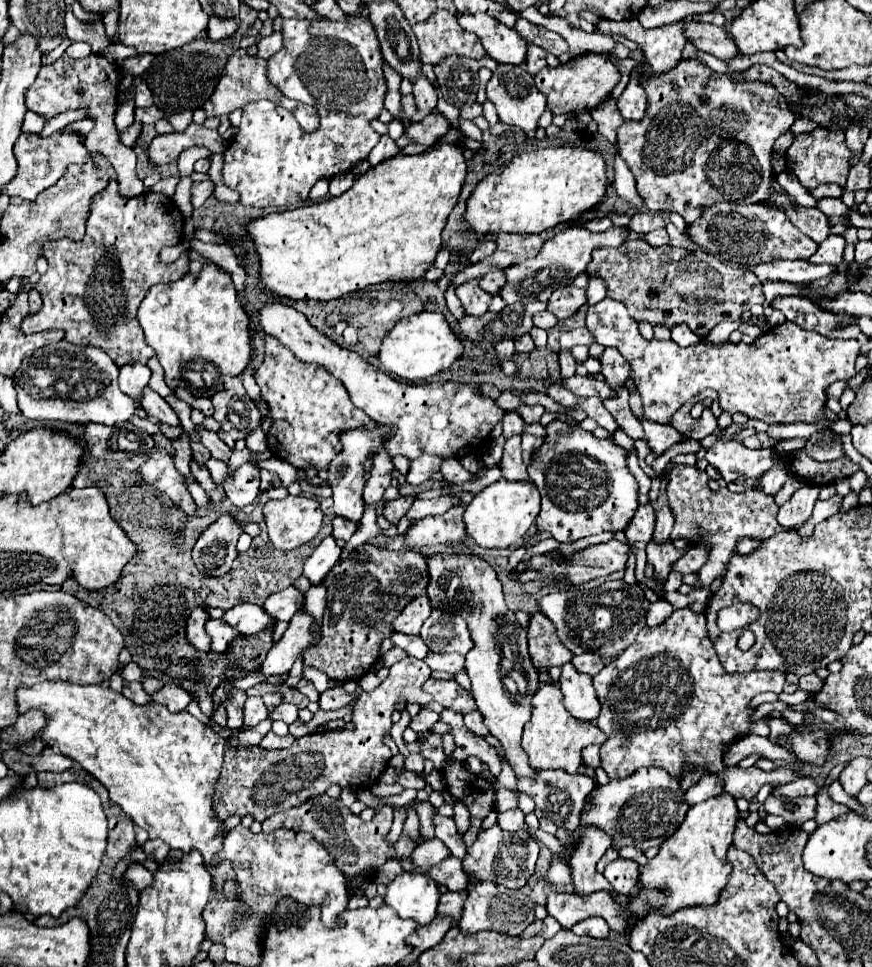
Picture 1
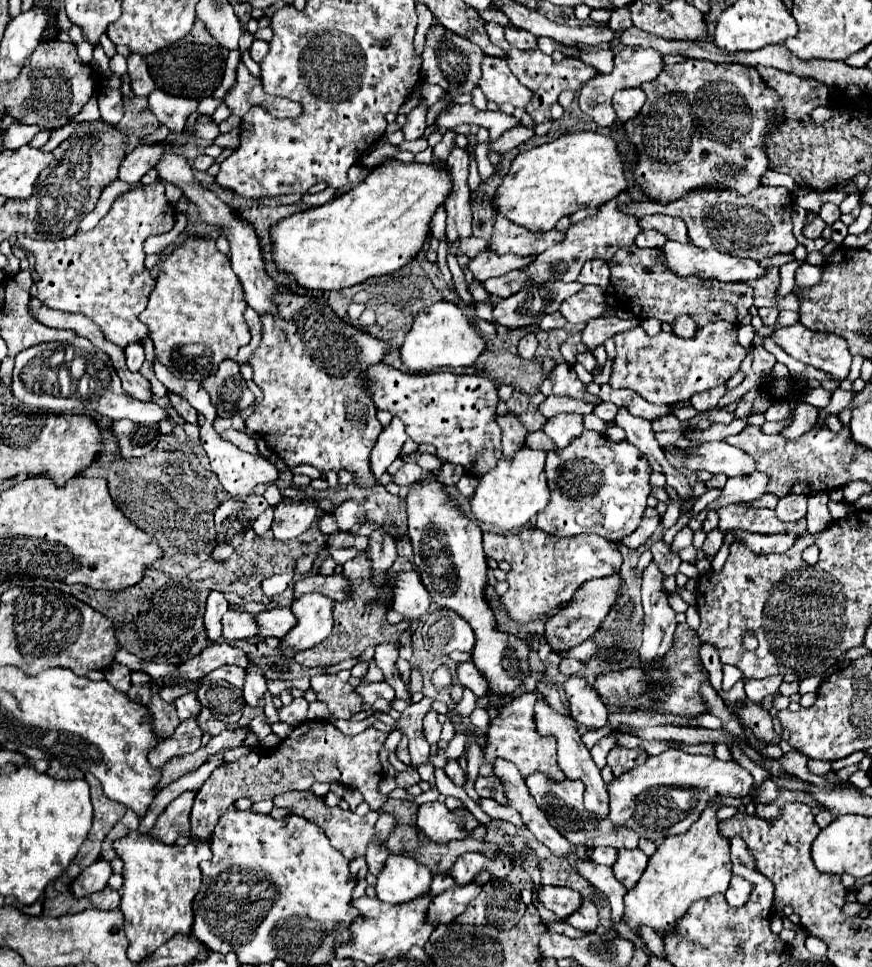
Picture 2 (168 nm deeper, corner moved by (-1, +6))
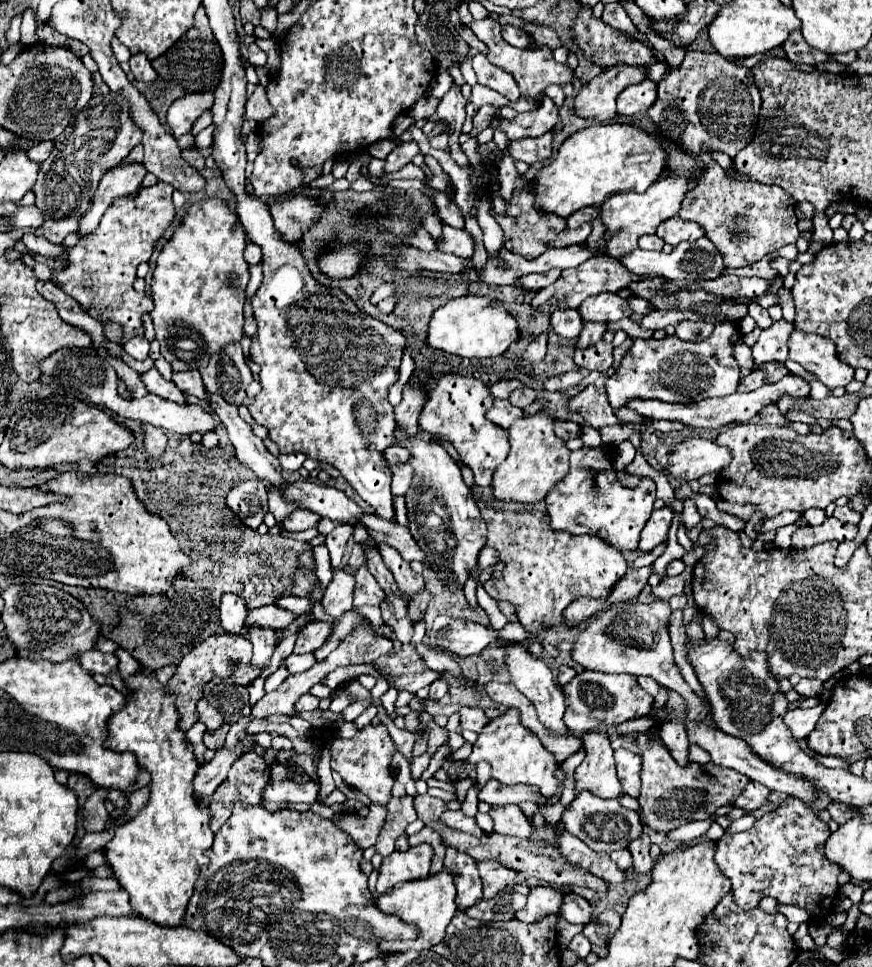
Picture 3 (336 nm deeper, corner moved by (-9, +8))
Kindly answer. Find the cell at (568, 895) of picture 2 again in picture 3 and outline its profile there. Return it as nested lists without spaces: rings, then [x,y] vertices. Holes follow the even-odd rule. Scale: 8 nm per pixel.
[[[538,885],[530,889],[528,903],[516,917],[524,923],[534,923],[546,915],[556,915],[564,903],[564,891],[554,889],[550,885]]]

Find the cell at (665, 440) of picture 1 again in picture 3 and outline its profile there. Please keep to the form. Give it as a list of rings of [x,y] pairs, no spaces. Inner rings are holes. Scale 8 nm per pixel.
[[[768,403],[768,407],[762,407],[762,411],[756,415],[756,419],[760,419],[762,423],[770,423],[770,425],[786,425],[784,415],[778,411],[778,405]]]

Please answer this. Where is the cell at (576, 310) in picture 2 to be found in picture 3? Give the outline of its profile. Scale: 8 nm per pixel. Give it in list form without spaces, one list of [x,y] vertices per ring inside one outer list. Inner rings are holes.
[[[598,293],[586,299],[582,307],[578,307],[578,311],[584,321],[600,321],[600,323],[618,321],[632,315],[626,299],[622,299],[618,293]]]

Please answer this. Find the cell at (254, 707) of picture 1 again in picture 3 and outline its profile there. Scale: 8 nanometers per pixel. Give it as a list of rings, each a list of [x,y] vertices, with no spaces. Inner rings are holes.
[[[254,629],[254,631],[250,631],[248,639],[254,645],[252,667],[256,667],[256,669],[262,671],[270,663],[272,655],[274,655],[274,649],[276,649],[274,631],[272,629]]]

